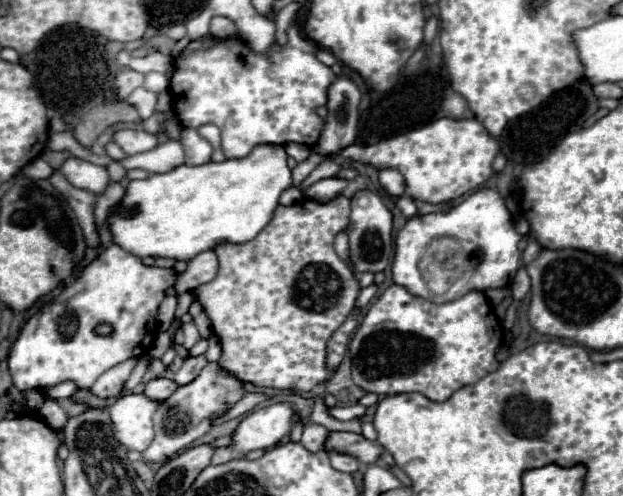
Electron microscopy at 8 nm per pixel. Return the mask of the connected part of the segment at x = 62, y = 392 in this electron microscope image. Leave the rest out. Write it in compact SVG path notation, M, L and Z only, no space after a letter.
M62 382L62 384L56 384L52 388L46 388L42 390L42 394L50 400L62 400L62 398L68 398L72 392L76 392L76 386L74 382Z

